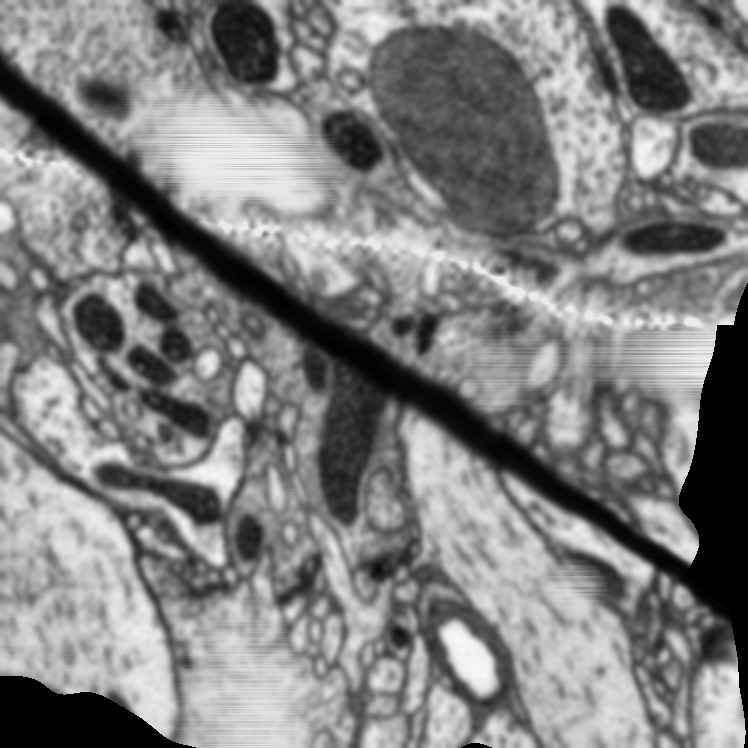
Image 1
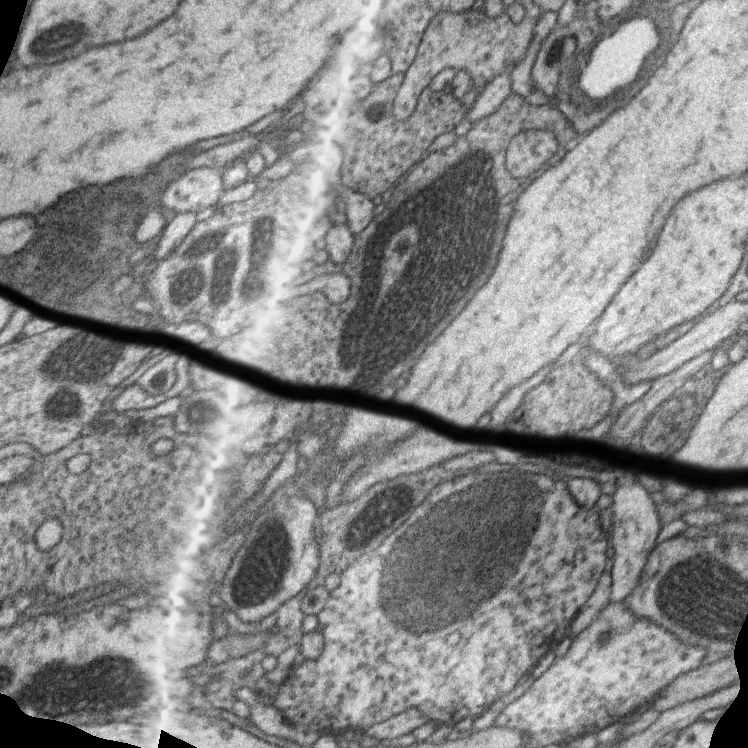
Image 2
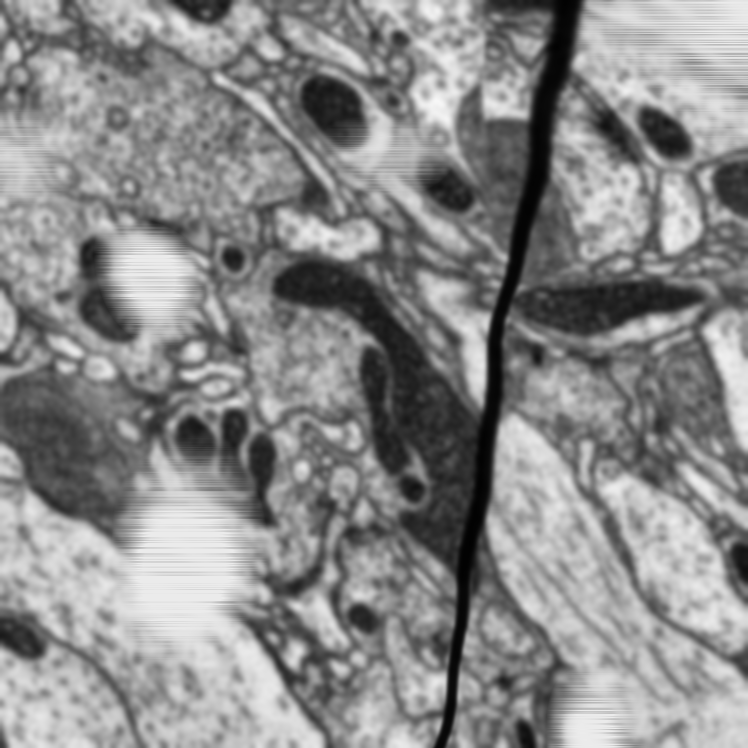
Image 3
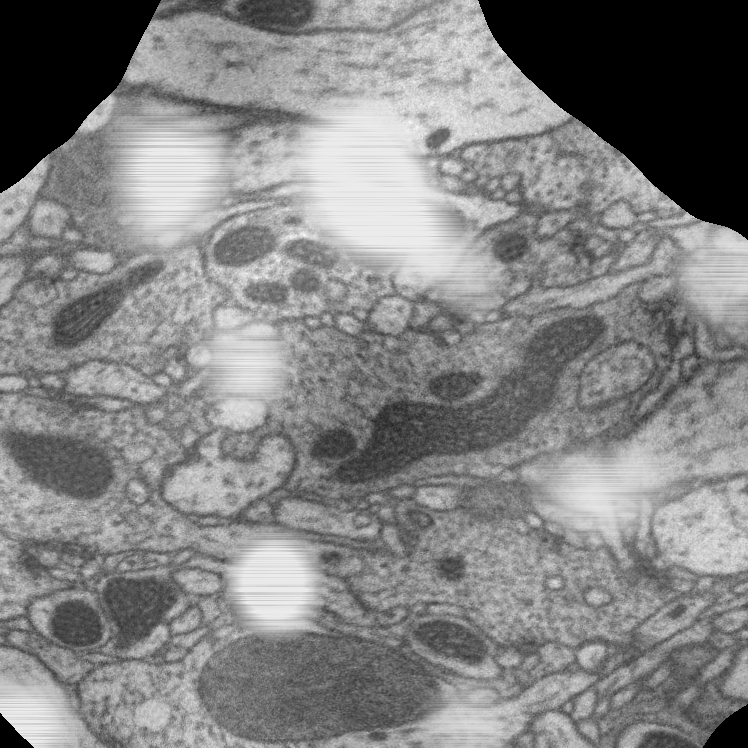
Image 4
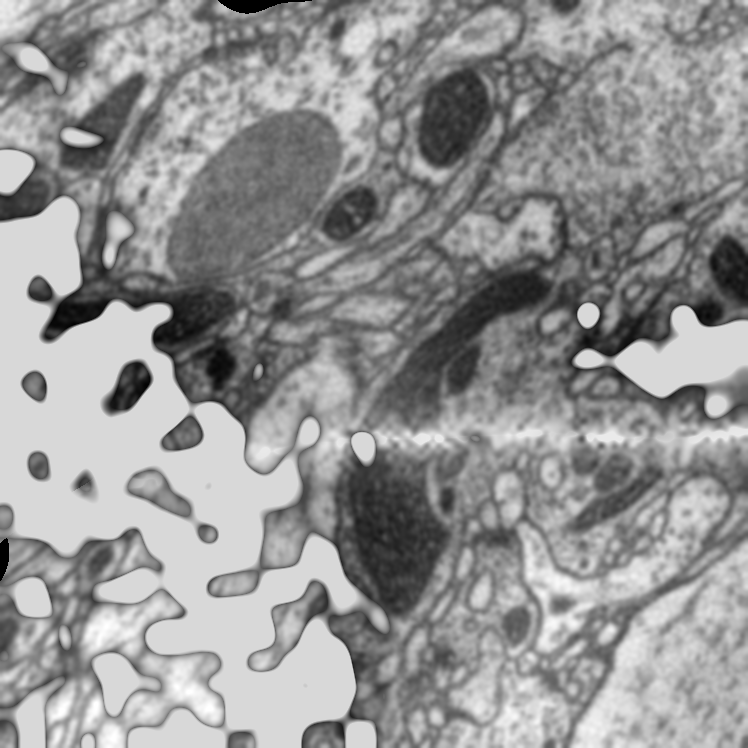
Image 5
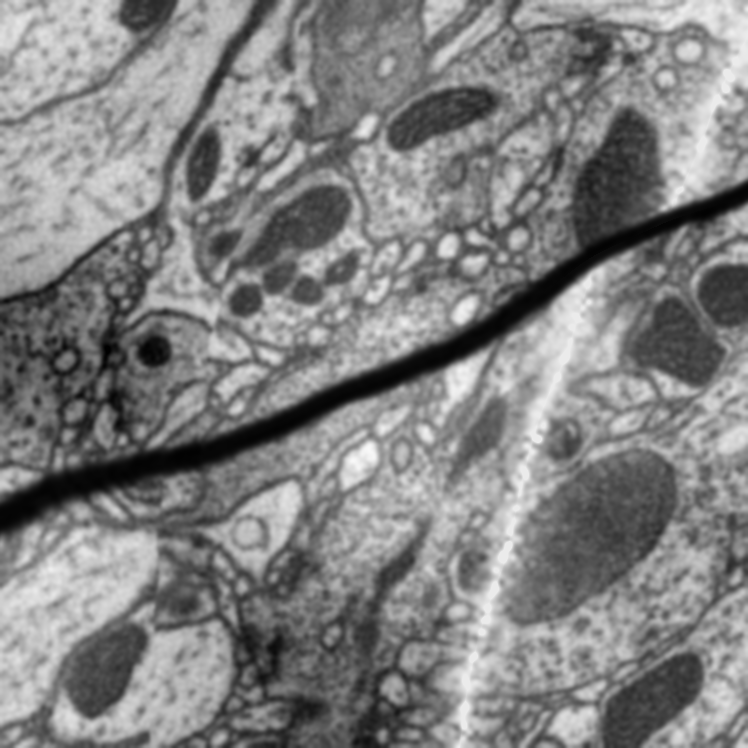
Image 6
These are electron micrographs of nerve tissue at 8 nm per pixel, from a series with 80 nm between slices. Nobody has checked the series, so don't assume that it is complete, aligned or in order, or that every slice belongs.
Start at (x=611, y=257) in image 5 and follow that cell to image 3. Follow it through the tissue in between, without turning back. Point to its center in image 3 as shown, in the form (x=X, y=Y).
(x=234, y=260)

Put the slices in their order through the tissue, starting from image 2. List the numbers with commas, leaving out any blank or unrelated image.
2, 3, 5, 1, 4, 6

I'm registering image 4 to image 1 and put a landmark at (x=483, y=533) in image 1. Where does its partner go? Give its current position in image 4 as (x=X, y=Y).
(x=720, y=436)

